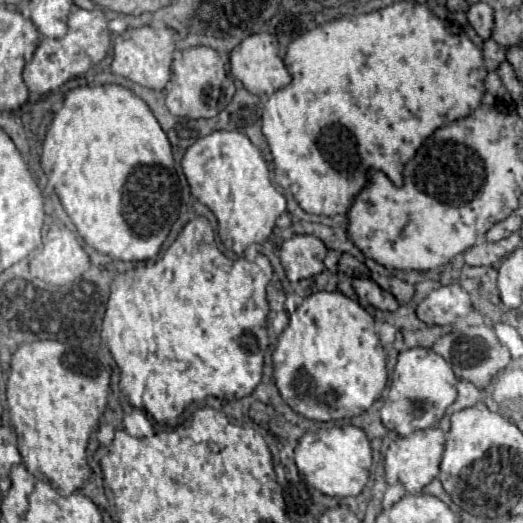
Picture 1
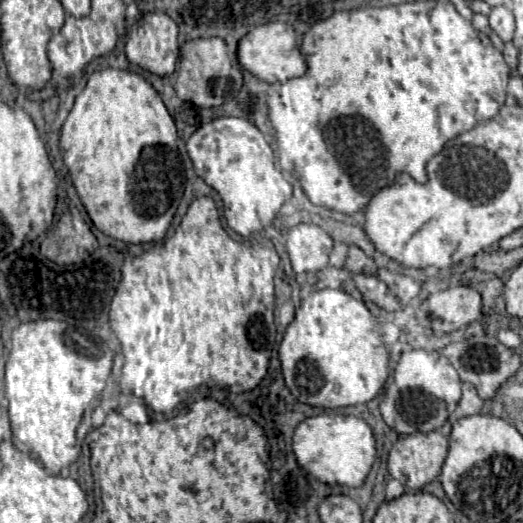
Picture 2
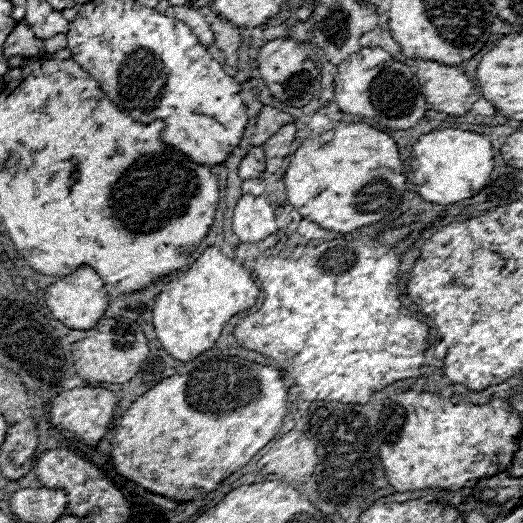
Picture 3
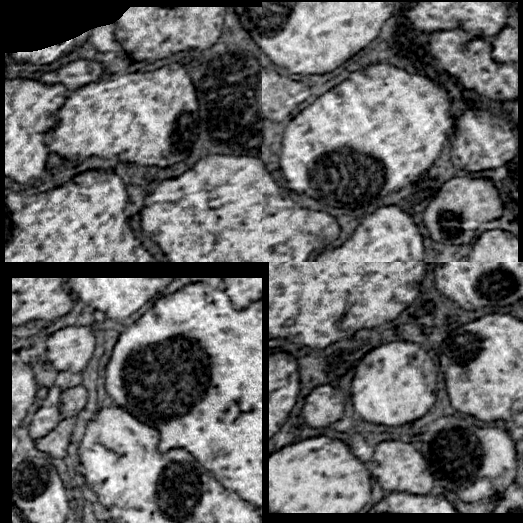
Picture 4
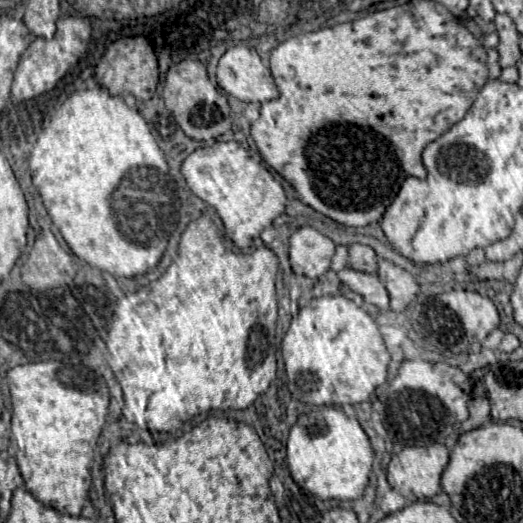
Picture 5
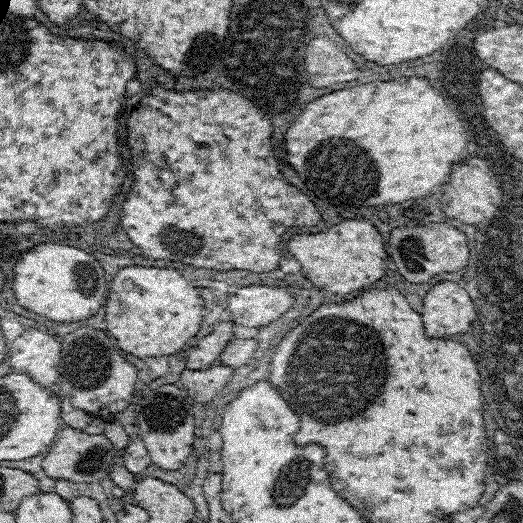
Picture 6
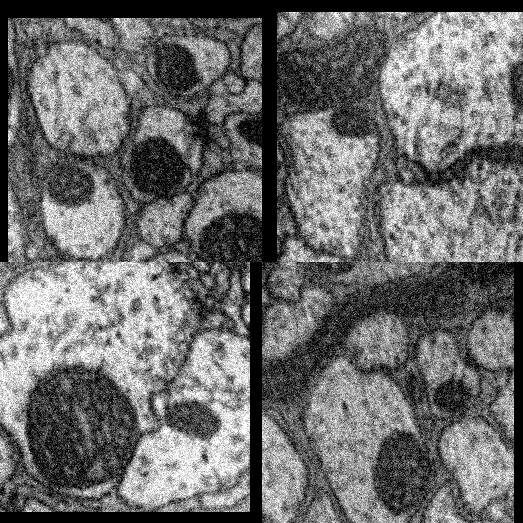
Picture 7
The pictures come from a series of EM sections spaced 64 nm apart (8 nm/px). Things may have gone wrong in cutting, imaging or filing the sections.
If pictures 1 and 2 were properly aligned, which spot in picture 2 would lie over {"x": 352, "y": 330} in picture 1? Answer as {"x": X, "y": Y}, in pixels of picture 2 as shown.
{"x": 355, "y": 328}

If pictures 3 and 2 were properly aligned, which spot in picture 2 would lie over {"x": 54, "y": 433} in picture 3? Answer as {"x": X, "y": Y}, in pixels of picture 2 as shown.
{"x": 136, "y": 17}

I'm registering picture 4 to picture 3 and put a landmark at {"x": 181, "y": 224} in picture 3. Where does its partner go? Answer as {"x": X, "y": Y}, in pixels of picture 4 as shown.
{"x": 147, "y": 344}

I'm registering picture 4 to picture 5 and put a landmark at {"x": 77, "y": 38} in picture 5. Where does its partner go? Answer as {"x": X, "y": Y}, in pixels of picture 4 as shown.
{"x": 495, "y": 83}

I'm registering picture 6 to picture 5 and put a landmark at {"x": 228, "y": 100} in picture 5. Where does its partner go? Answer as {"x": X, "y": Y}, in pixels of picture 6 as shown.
{"x": 426, "y": 284}

